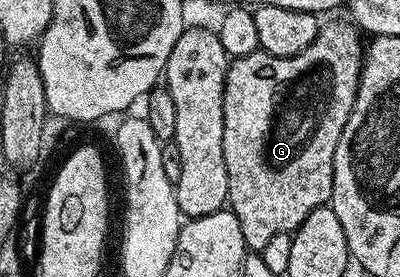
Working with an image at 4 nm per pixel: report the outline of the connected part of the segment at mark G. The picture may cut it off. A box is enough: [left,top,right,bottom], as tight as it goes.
[223,22,365,253]

